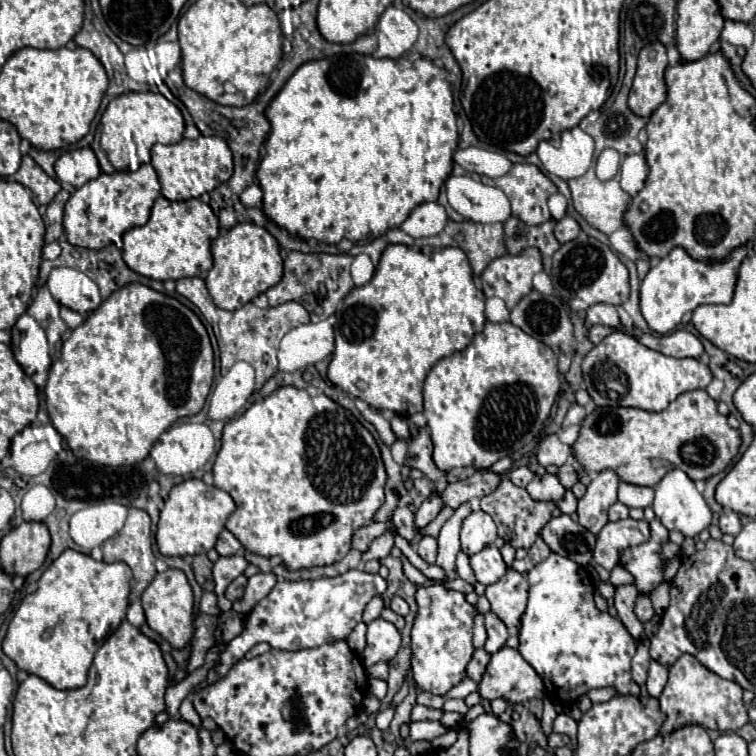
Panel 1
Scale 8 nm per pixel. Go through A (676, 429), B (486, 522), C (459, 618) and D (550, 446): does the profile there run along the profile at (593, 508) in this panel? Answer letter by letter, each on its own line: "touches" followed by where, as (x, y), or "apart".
A: touches (606, 469)
B: apart
C: apart
D: apart

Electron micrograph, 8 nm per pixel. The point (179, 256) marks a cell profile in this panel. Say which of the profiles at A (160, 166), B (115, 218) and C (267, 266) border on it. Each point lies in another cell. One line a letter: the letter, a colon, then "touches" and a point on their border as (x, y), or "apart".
A: touches (180, 200)
B: touches (146, 221)
C: touches (211, 254)

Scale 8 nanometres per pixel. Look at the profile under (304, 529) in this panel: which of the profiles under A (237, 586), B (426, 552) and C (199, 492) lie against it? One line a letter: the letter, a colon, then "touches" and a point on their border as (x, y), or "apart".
A: apart
B: apart
C: touches (232, 500)

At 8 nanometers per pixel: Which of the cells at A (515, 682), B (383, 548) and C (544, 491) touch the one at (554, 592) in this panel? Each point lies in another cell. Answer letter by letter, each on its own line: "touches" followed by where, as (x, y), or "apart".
A: touches (534, 670)
B: apart
C: apart

